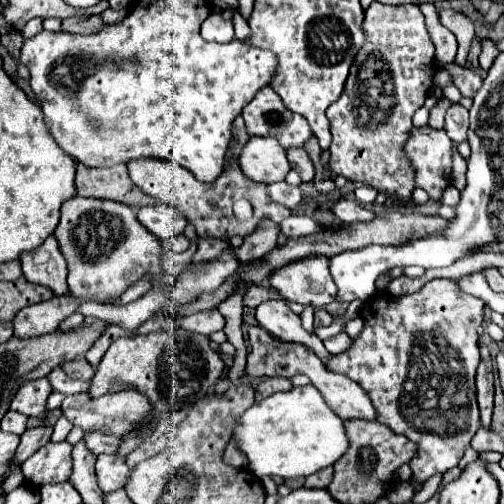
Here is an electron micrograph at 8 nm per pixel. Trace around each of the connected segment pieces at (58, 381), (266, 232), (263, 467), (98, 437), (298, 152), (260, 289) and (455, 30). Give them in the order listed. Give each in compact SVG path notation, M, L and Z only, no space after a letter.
M61 367L53 369L53 373L47 375L53 391L59 391L63 395L73 395L73 393L81 393L81 391L87 391L89 389L89 383L85 381L75 381L71 377L65 375L65 371Z
M271 221L261 223L257 227L257 231L247 235L243 245L237 249L239 261L249 263L249 261L273 251L275 245L277 245L277 235L279 235L279 225L273 225Z
M305 385L305 387L293 387L291 391L281 391L281 393L273 393L271 397L267 397L265 401L257 401L255 405L251 405L243 415L241 421L237 421L233 425L233 435L231 441L235 441L237 449L241 453L247 455L251 471L257 477L273 477L279 475L283 479L297 479L297 477L307 477L327 465L333 465L349 447L349 439L345 435L345 427L339 415L335 415L325 399L321 397L321 393L313 387L313 385Z
M89 433L89 435L85 435L85 441L87 441L87 447L97 455L99 453L117 455L121 437L113 437L113 435L105 435L105 433Z
M303 147L301 149L287 149L287 159L291 163L291 169L295 169L303 181L313 179L313 163Z
M253 285L245 297L243 297L243 305L245 307L257 307L261 301L271 299L271 297L281 297L273 287L263 287L263 285Z
M441 9L439 19L457 37L459 51L457 51L455 63L463 67L467 63L467 53L469 53L471 41L475 37L475 23L467 15L463 15L461 11L453 11L453 9Z

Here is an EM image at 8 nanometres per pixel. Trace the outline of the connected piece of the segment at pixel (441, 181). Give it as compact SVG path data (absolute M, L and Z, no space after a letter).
M429 125L413 127L403 145L403 153L413 167L415 187L425 189L431 199L439 201L441 191L451 181L453 143L447 133Z

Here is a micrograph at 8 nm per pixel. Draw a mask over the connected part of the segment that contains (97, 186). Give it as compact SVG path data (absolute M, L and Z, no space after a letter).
M77 161L75 189L81 197L113 199L133 207L159 203L155 201L155 197L147 197L141 189L137 189L137 185L133 185L125 163L117 163L107 169L89 169L87 165L81 165Z

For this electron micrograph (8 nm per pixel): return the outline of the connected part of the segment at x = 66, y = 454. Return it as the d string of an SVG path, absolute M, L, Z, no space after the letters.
M49 441L47 445L43 445L25 463L21 463L25 483L29 487L41 487L47 483L69 481L73 473L71 451L73 445L67 441L59 441L59 443Z

